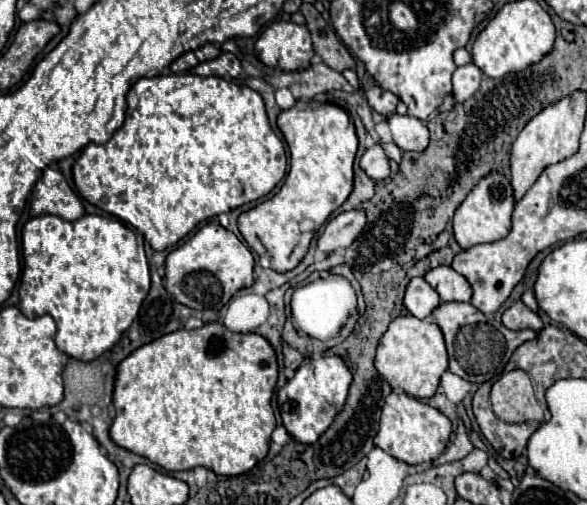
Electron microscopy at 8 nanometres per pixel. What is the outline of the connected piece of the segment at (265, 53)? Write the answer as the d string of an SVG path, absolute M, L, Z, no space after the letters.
M273 21L257 37L255 49L261 63L281 71L305 69L315 55L307 27L291 21Z

